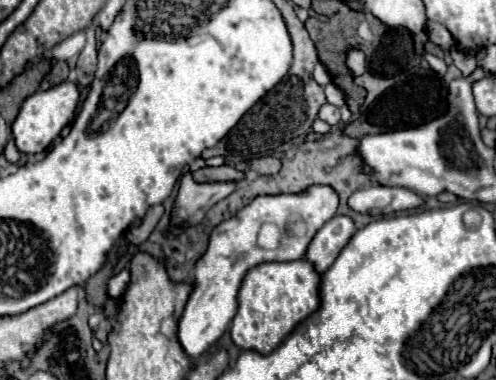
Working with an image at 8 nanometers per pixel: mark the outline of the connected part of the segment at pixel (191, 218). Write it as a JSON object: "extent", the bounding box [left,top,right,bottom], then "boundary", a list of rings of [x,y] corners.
{"extent":[172,172,238,224],"boundary":[[[186,172],[180,178],[178,198],[172,212],[172,222],[188,220],[190,224],[202,222],[204,214],[220,200],[236,190],[238,182],[194,182],[192,174]]]}

